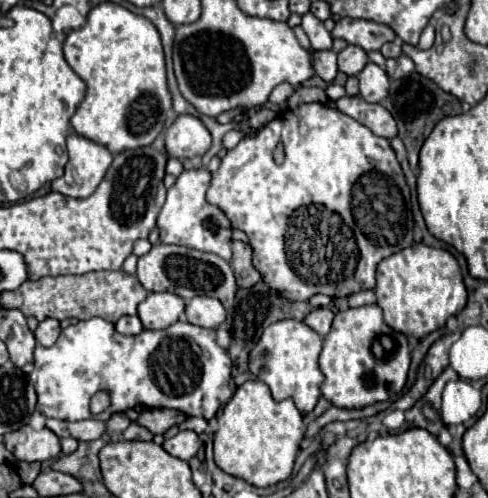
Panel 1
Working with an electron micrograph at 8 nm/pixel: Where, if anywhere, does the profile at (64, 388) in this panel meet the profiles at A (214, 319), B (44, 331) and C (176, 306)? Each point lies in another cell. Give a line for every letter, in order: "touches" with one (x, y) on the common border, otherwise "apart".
A: touches (200, 325)
B: touches (53, 343)
C: touches (161, 329)

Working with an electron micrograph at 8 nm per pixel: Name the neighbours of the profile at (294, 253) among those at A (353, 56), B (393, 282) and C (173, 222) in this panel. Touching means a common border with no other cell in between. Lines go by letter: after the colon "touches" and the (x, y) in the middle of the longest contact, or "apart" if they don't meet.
A: apart
B: touches (388, 257)
C: touches (217, 205)

